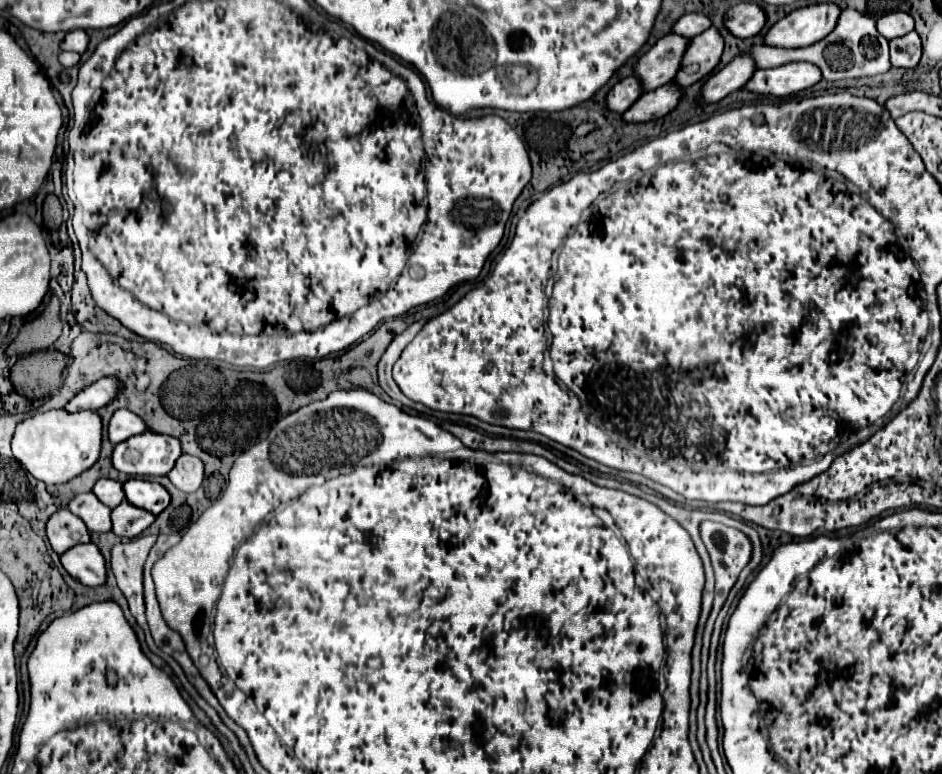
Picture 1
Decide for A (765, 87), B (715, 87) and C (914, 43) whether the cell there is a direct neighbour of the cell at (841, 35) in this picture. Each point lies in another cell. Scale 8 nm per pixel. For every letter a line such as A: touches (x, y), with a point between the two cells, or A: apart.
A: touches (797, 61)
B: touches (753, 59)
C: touches (889, 54)

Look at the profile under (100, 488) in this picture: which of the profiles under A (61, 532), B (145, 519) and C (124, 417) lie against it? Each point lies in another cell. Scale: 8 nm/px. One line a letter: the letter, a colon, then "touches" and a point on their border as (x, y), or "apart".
A: apart
B: touches (119, 503)
C: apart

